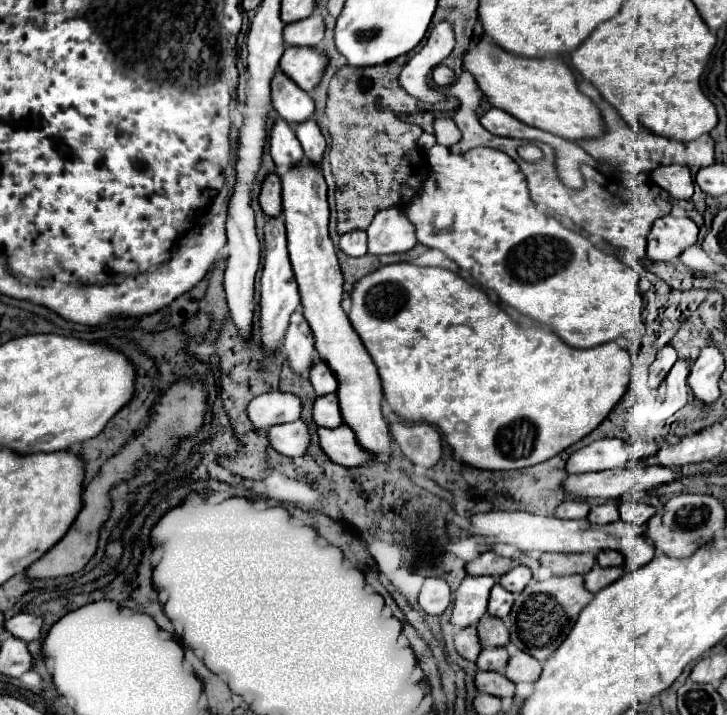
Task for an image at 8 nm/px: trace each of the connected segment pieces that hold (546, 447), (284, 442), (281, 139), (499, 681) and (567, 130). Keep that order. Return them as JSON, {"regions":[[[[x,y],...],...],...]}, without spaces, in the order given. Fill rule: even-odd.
{"regions":[[[[396,262],[382,266],[380,270],[360,278],[356,286],[350,292],[352,298],[352,308],[348,312],[348,318],[352,322],[352,328],[358,332],[362,338],[368,354],[372,356],[374,364],[378,366],[378,374],[382,380],[382,390],[384,398],[392,406],[392,410],[410,420],[410,422],[426,422],[436,426],[443,434],[452,450],[456,452],[458,460],[474,466],[474,468],[484,468],[484,470],[518,470],[518,468],[528,468],[534,464],[540,464],[562,450],[566,450],[570,444],[582,440],[586,434],[590,434],[616,406],[616,402],[624,396],[628,388],[628,374],[630,374],[630,354],[628,350],[620,348],[616,342],[608,342],[596,348],[588,350],[578,350],[560,340],[558,334],[554,334],[550,328],[542,326],[530,326],[524,328],[518,322],[514,322],[498,304],[490,302],[484,290],[472,286],[458,274],[444,270],[444,268],[416,268],[410,262]]],[[[302,418],[298,422],[274,426],[270,430],[268,438],[270,438],[270,444],[274,446],[274,450],[278,450],[280,454],[290,456],[290,458],[304,456],[310,446],[310,430]]],[[[278,118],[270,130],[270,154],[280,170],[292,168],[304,158],[292,126],[288,126],[288,122],[284,122],[282,118]]],[[[478,672],[476,686],[480,692],[486,692],[498,698],[512,698],[516,690],[514,682],[510,682],[504,674],[498,674],[498,672]]],[[[482,40],[480,46],[474,46],[472,50],[466,52],[466,56],[464,56],[464,66],[474,74],[476,82],[478,82],[480,90],[484,92],[484,96],[488,98],[488,102],[490,102],[494,108],[500,108],[500,110],[508,112],[510,116],[518,118],[520,122],[530,124],[530,126],[540,128],[540,130],[546,130],[546,132],[556,134],[556,136],[560,136],[560,138],[566,138],[566,140],[570,140],[570,142],[578,142],[578,140],[584,140],[584,138],[598,138],[598,136],[600,136],[600,130],[604,130],[604,122],[600,122],[600,110],[596,110],[596,104],[594,104],[586,94],[582,94],[582,92],[578,90],[578,86],[576,86],[576,78],[574,78],[571,68],[564,59],[564,55],[568,54],[562,54],[562,56],[548,56],[548,58],[538,58],[538,60],[536,60],[536,58],[520,58],[520,56],[514,56],[514,54],[506,54],[500,46],[490,44],[488,40]]]]}

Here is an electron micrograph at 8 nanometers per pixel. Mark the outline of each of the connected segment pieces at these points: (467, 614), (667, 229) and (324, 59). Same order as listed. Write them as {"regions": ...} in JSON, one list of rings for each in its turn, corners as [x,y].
{"regions":[[[[466,576],[456,594],[454,594],[454,610],[452,610],[452,626],[466,628],[476,624],[478,618],[486,612],[490,588],[496,584],[492,576]]],[[[662,216],[652,224],[648,234],[646,256],[654,262],[668,262],[680,256],[698,238],[698,226],[690,218]]],[[[286,46],[280,68],[302,90],[310,92],[324,78],[328,62],[330,58],[326,56],[326,52],[316,46]]]]}

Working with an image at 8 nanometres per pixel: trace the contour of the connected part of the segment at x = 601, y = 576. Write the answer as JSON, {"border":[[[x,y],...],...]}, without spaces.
{"border":[[[596,564],[596,566],[584,576],[584,580],[586,580],[586,588],[588,588],[590,592],[596,594],[596,592],[602,590],[604,586],[612,584],[614,580],[618,580],[622,574],[624,574],[622,568],[602,568],[602,566]]]}

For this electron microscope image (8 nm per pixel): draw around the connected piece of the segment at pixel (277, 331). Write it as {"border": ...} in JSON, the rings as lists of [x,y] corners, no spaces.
{"border":[[[280,216],[266,218],[264,248],[266,248],[266,256],[264,256],[264,272],[262,272],[262,294],[260,294],[260,326],[262,326],[262,346],[266,352],[272,352],[280,348],[286,328],[290,324],[290,316],[300,306],[300,292],[286,250],[286,226]]]}

